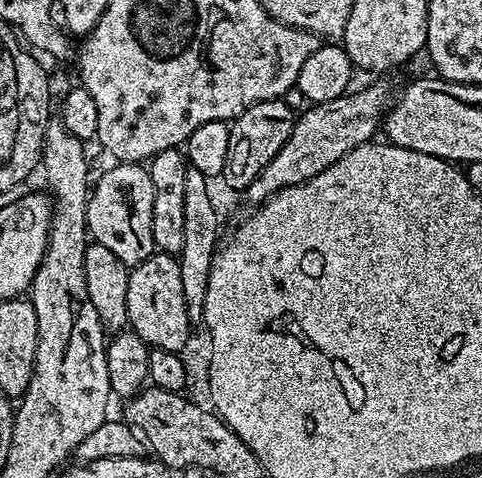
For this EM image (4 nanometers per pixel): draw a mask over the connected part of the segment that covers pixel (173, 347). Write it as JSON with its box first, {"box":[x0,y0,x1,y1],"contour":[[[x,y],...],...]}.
{"box":[126,251,192,354],"contour":[[[155,251],[144,263],[129,270],[126,320],[151,349],[163,349],[176,354],[183,352],[190,337],[192,322],[184,299],[184,283],[180,280],[180,263],[177,256]]]}

